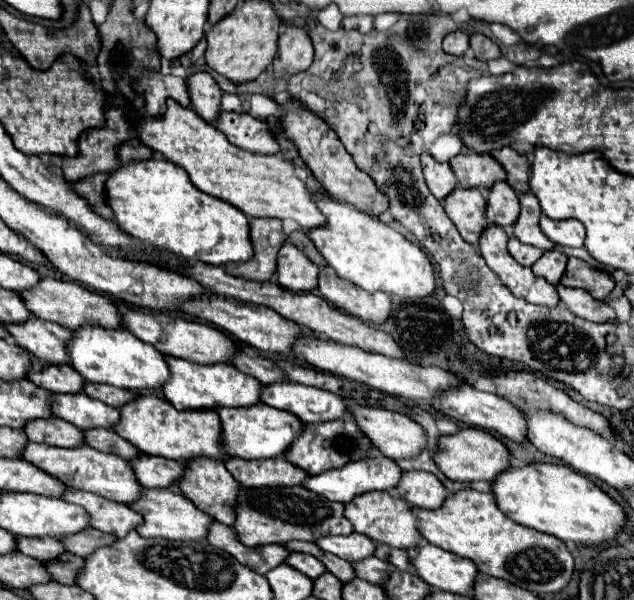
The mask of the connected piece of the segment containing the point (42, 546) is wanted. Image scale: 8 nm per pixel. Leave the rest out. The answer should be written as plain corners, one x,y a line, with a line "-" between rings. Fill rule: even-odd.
16,536
16,550
40,562
48,562
48,560
58,558
64,552
64,546
56,538
20,538

